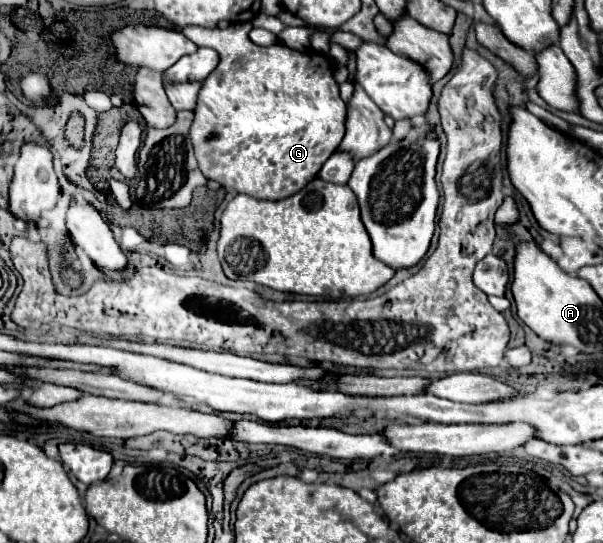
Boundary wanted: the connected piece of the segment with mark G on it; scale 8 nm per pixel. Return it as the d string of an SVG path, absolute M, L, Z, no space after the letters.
M251 22L229 24L225 30L203 26L183 28L183 34L197 46L209 46L221 56L219 66L203 82L189 136L193 140L199 168L209 180L259 200L283 200L297 194L309 180L313 180L325 158L339 148L345 136L347 104L339 96L333 66L325 54L313 50L297 52L281 42L273 46L257 46L249 40L251 28Z

